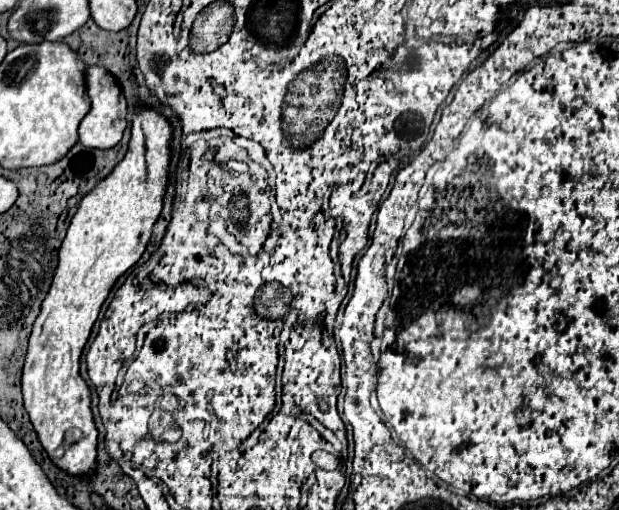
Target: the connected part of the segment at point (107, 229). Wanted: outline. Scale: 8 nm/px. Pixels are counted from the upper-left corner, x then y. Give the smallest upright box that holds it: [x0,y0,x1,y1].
[22,108,172,476]

